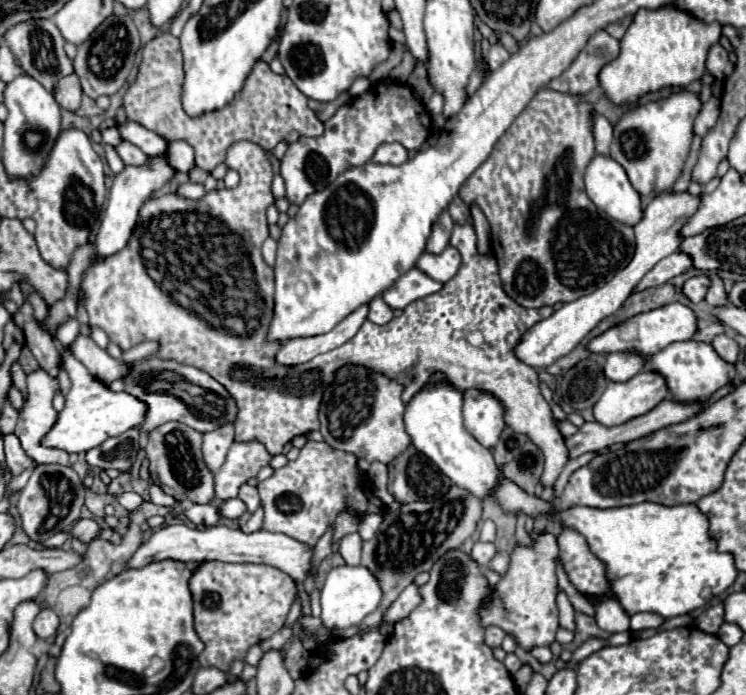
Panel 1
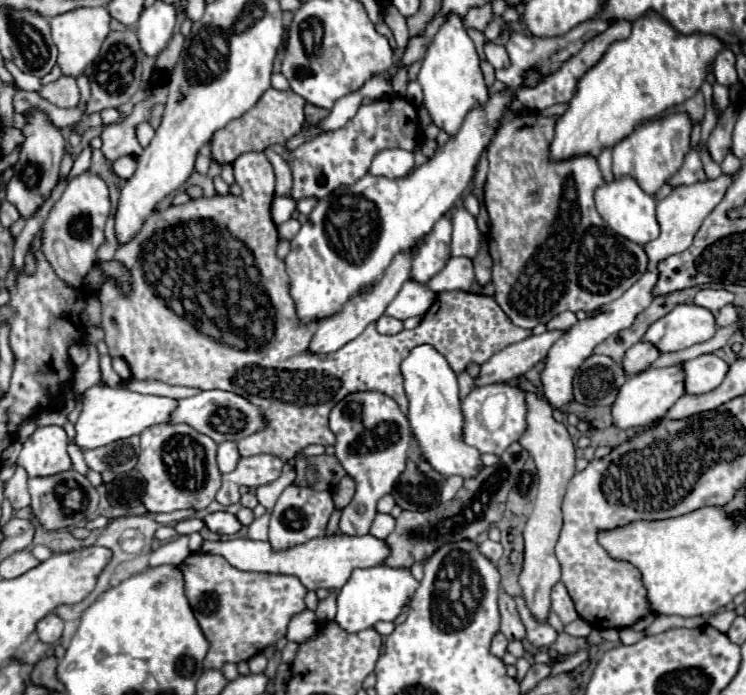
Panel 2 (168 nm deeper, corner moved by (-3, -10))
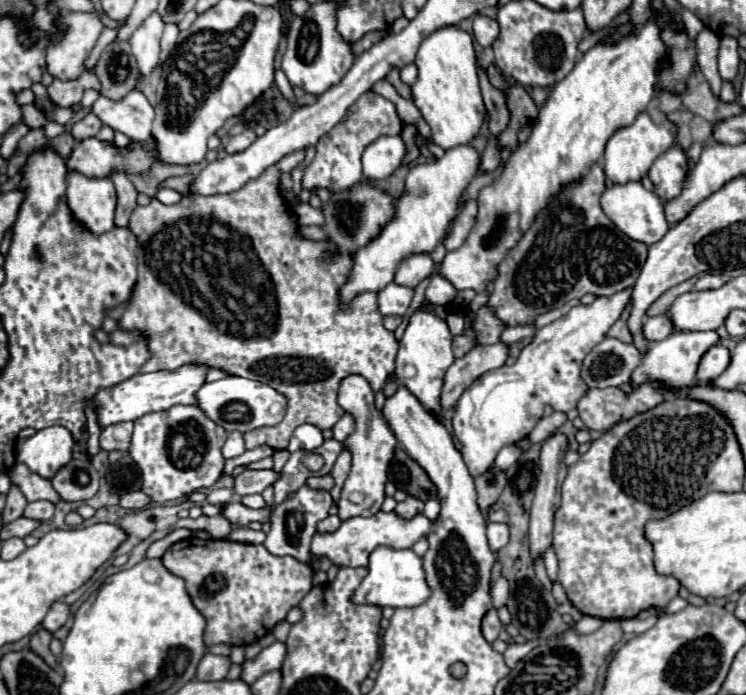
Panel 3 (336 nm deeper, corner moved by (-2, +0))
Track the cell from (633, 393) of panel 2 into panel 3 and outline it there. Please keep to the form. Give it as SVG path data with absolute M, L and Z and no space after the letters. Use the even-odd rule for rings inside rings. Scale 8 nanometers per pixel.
M706 330L706 332L672 332L668 338L652 342L648 354L642 358L642 364L632 374L632 386L650 380L662 380L666 388L686 388L686 384L694 384L702 354L708 348L712 348L718 340L720 340L718 332Z

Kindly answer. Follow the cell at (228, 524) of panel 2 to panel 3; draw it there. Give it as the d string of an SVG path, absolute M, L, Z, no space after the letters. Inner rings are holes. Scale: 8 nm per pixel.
M228 502L224 504L224 510L222 514L232 522L232 524L238 524L238 526L248 526L250 522L270 522L270 514L272 514L272 508L270 506L264 506L260 510L252 510L252 508L246 508L244 504L240 502Z

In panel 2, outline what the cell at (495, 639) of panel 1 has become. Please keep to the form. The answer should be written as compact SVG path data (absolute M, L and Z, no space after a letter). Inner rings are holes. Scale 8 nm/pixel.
M499 632L499 634L495 634L495 638L491 642L491 654L495 654L497 658L503 658L505 652L507 652L507 638Z

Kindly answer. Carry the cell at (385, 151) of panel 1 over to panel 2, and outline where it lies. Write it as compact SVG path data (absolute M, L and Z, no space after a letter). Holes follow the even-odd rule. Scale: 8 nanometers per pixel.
M401 148L379 152L369 168L371 174L385 178L401 178L407 176L411 170L413 170L413 154Z

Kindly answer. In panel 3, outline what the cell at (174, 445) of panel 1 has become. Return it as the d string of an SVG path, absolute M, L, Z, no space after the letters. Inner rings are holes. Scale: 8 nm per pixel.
M174 406L166 412L152 412L134 420L134 434L128 454L140 468L142 492L154 502L180 500L200 488L210 488L222 476L222 444L228 432L212 422L198 406Z

